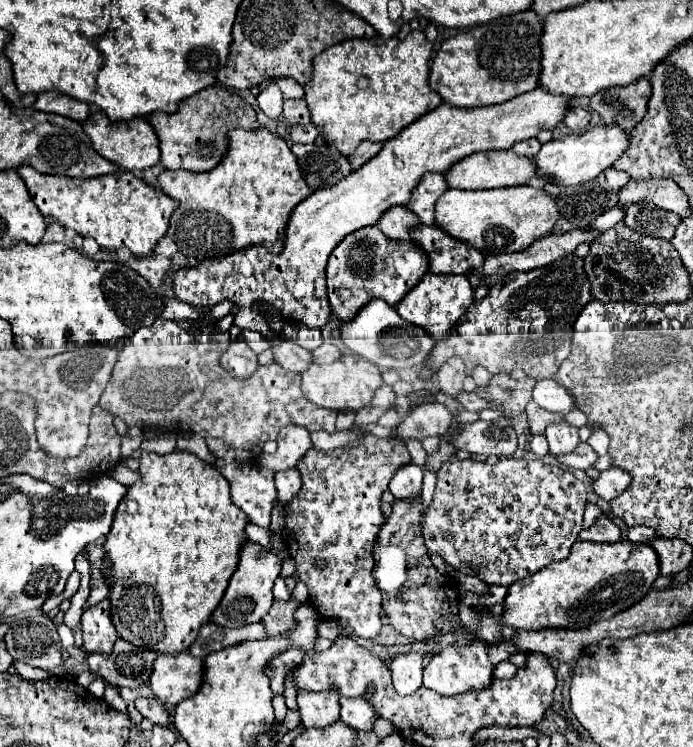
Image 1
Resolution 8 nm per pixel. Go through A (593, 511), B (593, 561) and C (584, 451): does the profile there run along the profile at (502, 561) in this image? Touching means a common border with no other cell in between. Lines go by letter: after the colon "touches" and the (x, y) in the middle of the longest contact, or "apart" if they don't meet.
A: touches (583, 515)
B: touches (545, 565)
C: touches (563, 464)

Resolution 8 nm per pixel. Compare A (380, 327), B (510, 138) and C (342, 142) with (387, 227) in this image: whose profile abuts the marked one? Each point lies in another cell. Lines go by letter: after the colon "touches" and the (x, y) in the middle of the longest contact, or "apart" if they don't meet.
A: apart
B: touches (387, 210)
C: apart

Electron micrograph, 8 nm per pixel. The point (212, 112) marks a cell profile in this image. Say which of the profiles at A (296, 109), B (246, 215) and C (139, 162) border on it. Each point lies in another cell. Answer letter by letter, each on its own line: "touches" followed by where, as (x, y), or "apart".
A: apart
B: touches (221, 159)
C: touches (156, 137)

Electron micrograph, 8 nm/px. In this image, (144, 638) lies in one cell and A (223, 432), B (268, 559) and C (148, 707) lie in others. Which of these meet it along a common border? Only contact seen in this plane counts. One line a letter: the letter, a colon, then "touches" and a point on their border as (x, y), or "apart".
A: touches (230, 494)
B: touches (228, 580)
C: apart

